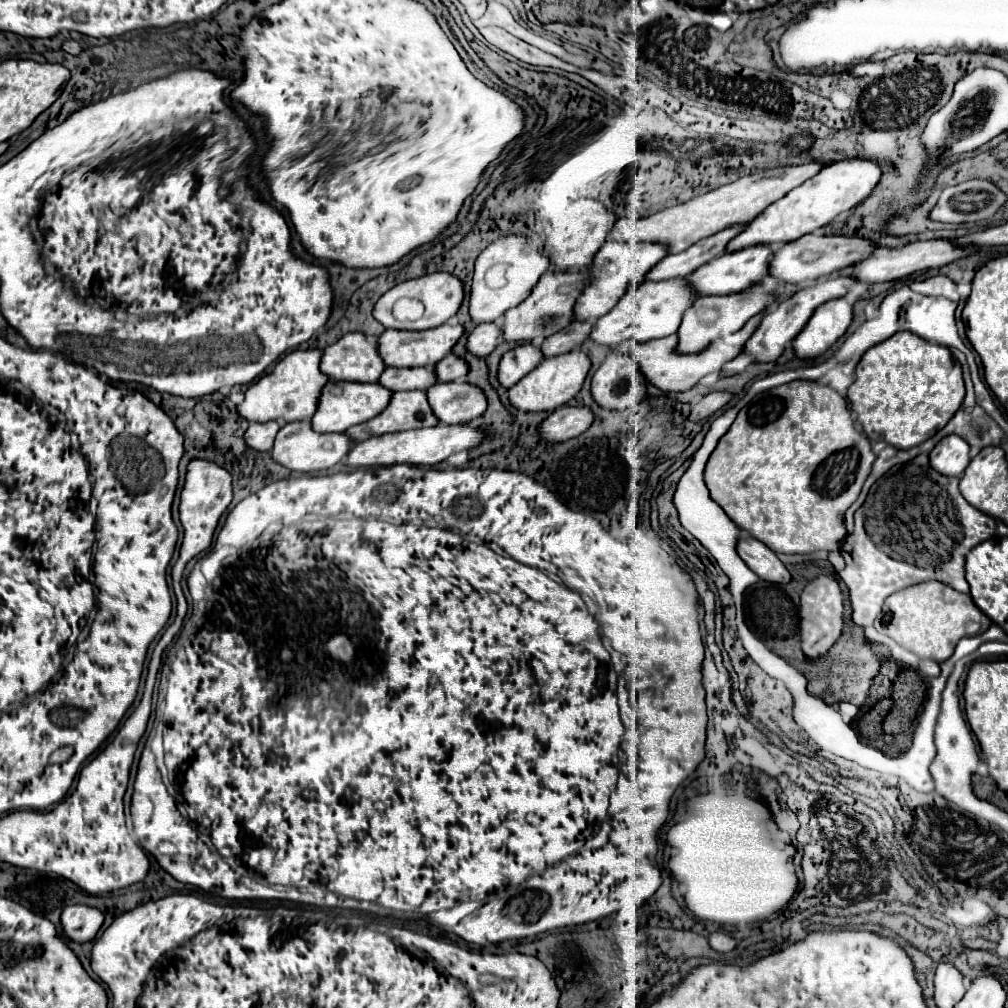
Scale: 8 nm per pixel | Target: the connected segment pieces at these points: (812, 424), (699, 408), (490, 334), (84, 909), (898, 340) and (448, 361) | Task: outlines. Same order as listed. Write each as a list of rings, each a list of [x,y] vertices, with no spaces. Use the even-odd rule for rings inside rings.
[[[795,380],[769,392],[757,394],[739,410],[729,432],[719,440],[705,468],[705,484],[711,498],[725,514],[753,538],[771,546],[777,554],[809,554],[817,550],[839,550],[847,536],[843,514],[857,500],[871,472],[875,454],[871,442],[855,430],[847,400],[833,388],[811,380]]]
[[[711,392],[707,396],[703,396],[697,404],[691,406],[691,414],[689,414],[689,420],[691,422],[699,422],[711,414],[715,414],[719,408],[723,408],[727,402],[729,402],[729,394],[727,392]]]
[[[479,324],[467,336],[467,352],[473,356],[487,356],[499,344],[499,324]]]
[[[85,904],[67,906],[61,914],[61,924],[63,924],[63,934],[69,940],[89,942],[95,938],[95,934],[103,924],[103,912]]]
[[[897,332],[871,346],[855,368],[855,382],[847,398],[869,440],[883,440],[895,448],[913,448],[941,430],[965,396],[961,364],[949,348],[925,342],[911,332]]]
[[[447,354],[447,358],[435,364],[433,372],[437,382],[463,382],[467,376],[467,364],[461,358]]]

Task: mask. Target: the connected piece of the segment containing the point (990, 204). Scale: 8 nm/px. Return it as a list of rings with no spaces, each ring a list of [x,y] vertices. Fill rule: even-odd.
[[[967,180],[957,186],[945,188],[929,212],[937,222],[981,222],[993,218],[993,214],[1005,204],[1005,194],[989,180]]]

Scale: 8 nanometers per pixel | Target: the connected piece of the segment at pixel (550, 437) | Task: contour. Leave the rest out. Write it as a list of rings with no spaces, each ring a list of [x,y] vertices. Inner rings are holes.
[[[561,406],[553,414],[549,414],[537,428],[539,438],[547,444],[565,442],[583,434],[593,422],[593,414],[589,408],[581,406]]]

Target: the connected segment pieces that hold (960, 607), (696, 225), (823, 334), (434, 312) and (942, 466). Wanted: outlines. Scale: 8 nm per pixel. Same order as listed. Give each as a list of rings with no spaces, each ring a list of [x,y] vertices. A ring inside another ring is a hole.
[[[935,580],[915,584],[911,588],[903,588],[893,596],[889,596],[881,616],[875,622],[875,628],[881,634],[887,634],[889,638],[893,638],[905,650],[917,654],[919,658],[931,658],[935,662],[947,660],[961,638],[983,634],[989,626],[991,626],[991,620],[975,606],[969,594],[961,594]],[[887,612],[891,614],[891,620],[889,624],[881,626],[881,618]]]
[[[803,164],[803,166],[785,166],[785,168],[773,168],[763,170],[751,176],[743,176],[731,184],[725,184],[721,188],[715,188],[703,196],[695,196],[685,204],[661,210],[647,218],[619,218],[613,222],[607,240],[617,242],[653,242],[667,246],[667,254],[677,254],[699,242],[701,238],[713,236],[733,224],[747,224],[759,210],[765,210],[769,202],[775,202],[783,198],[789,190],[799,186],[803,180],[811,178],[821,170],[821,164]]]
[[[835,298],[821,304],[809,318],[807,326],[793,340],[795,356],[801,360],[821,356],[847,332],[851,322],[853,306],[847,304],[845,298]]]
[[[435,272],[435,274],[425,274],[421,278],[415,278],[415,280],[405,280],[397,286],[393,286],[391,290],[387,290],[375,304],[373,308],[373,316],[375,320],[379,320],[385,328],[395,328],[395,330],[427,330],[427,328],[437,328],[441,324],[445,324],[449,318],[453,318],[461,306],[461,300],[463,300],[463,284],[453,276],[453,274],[447,274],[447,272]],[[403,296],[413,296],[413,298],[419,298],[423,304],[425,304],[425,314],[423,318],[419,318],[417,322],[399,322],[393,318],[391,314],[391,308],[395,304],[395,300],[403,298]]]
[[[957,434],[945,436],[929,454],[931,468],[943,476],[961,476],[969,460],[969,446]]]

